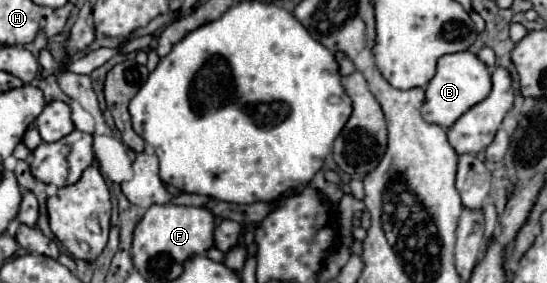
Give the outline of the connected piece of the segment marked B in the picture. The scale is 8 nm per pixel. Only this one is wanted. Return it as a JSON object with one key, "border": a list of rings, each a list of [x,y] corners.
{"border":[[[461,51],[461,53],[451,53],[443,55],[437,61],[437,73],[429,81],[425,89],[425,101],[421,107],[421,115],[427,123],[441,125],[449,129],[467,109],[483,101],[491,91],[491,73],[483,61],[477,59],[475,53],[471,51]]]}

